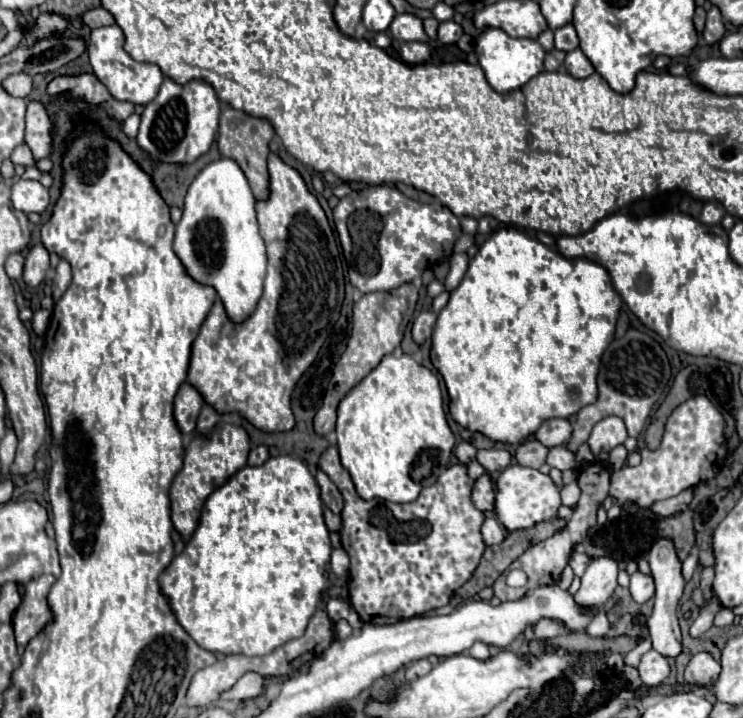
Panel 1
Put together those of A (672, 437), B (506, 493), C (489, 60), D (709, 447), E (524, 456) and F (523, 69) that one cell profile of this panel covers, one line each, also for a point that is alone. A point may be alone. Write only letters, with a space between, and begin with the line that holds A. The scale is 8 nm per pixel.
A D
B
C F
E

